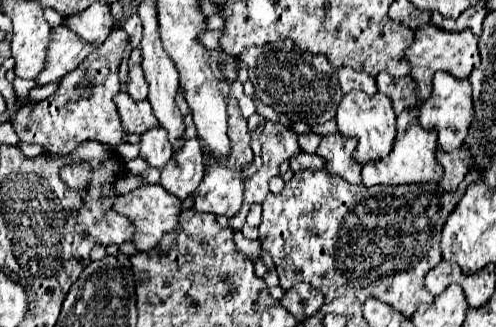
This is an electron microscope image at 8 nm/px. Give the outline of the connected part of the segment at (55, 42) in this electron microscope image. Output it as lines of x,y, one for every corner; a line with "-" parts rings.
65,25
51,29
47,61
45,61
43,71
35,79
37,87
55,83
61,77
65,77
89,55
89,51
91,47
87,47
87,43
79,43
79,39
75,39
75,35
71,35
71,31
67,31

